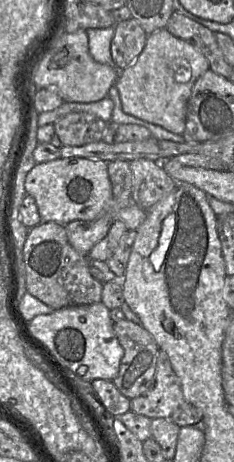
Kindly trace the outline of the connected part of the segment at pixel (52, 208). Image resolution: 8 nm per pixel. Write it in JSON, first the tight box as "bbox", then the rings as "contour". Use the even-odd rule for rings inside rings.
{"bbox":[25,157,112,225],"contour":[[[80,157],[57,158],[36,165],[25,179],[27,195],[35,199],[42,222],[66,225],[75,220],[92,221],[102,215],[112,216],[112,187],[108,162]]]}

